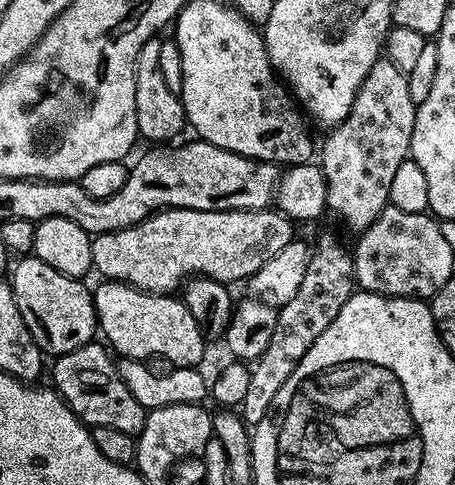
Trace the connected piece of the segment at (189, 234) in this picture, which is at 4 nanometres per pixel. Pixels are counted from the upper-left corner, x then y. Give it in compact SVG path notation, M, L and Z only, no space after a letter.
M271 207L247 212L230 210L229 212L207 212L189 208L161 208L153 216L130 226L126 230L114 230L110 234L98 234L92 237L92 267L108 282L123 282L131 288L140 288L143 292L172 294L193 276L214 278L218 282L232 286L235 280L247 281L274 254L279 254L293 240L293 221L283 212Z

